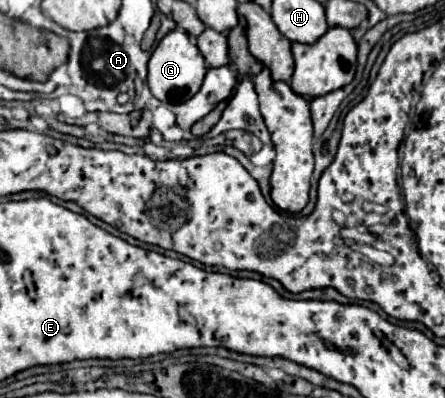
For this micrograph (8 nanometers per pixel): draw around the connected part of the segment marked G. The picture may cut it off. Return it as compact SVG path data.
M176 27L158 43L158 47L154 49L154 53L148 61L148 85L156 99L160 99L164 103L184 103L192 95L196 95L196 91L200 89L200 85L204 81L206 71L208 71L208 67L204 63L204 57L198 51L194 39L184 29Z

